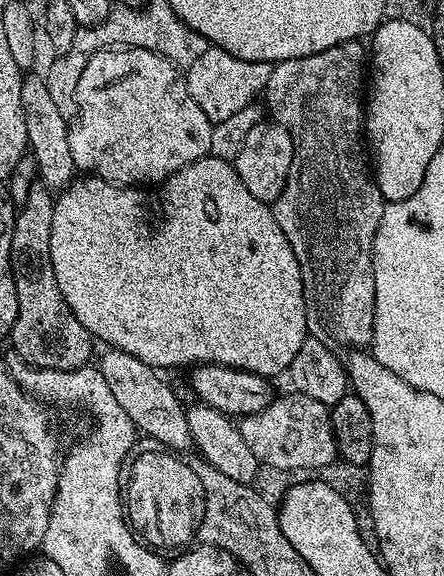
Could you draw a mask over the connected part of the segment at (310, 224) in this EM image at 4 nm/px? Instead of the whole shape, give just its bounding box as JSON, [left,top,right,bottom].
[262,40,386,348]

